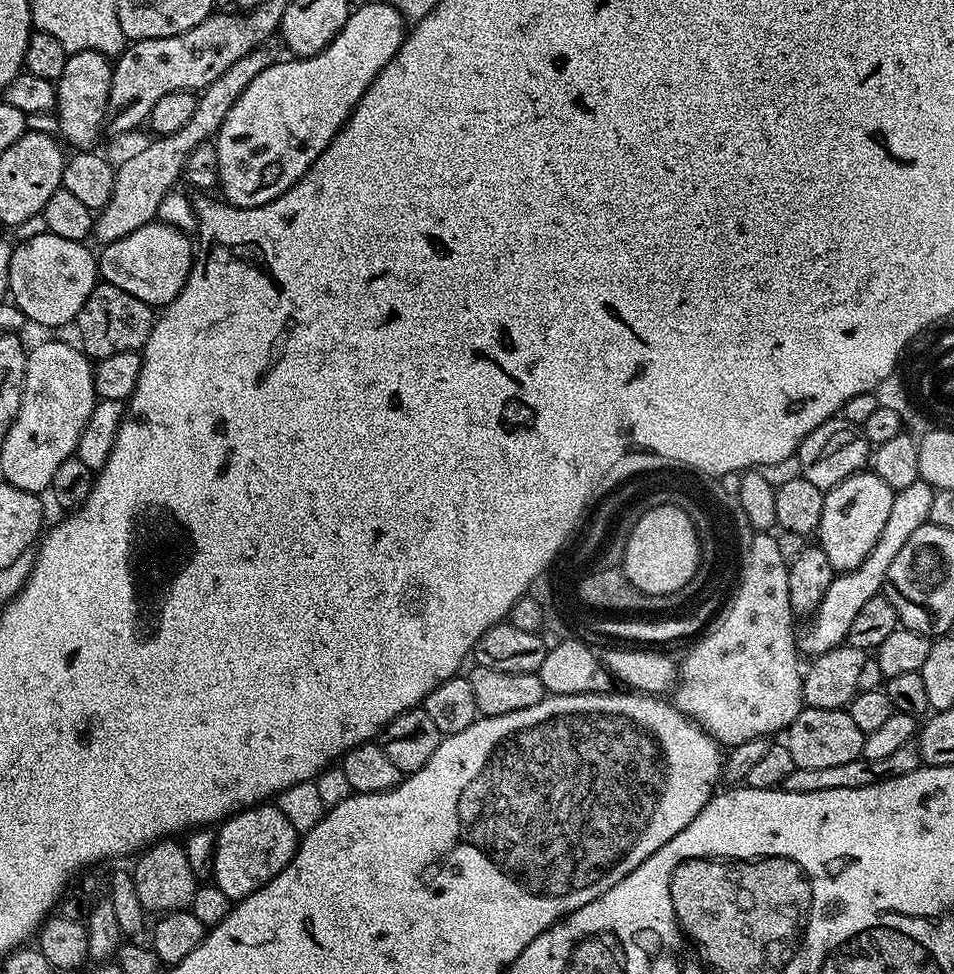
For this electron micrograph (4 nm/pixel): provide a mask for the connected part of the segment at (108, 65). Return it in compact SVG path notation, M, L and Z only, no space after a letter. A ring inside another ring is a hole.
M98 50L73 52L68 57L56 85L55 123L60 123L59 135L69 140L76 150L88 150L100 136L100 128L105 127L110 98L113 61Z

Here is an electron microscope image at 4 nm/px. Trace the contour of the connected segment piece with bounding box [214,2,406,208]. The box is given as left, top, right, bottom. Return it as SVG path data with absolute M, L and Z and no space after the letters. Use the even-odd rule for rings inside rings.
M387 2L364 4L357 12L356 9L349 11L348 20L342 26L342 30L326 45L323 52L313 56L287 58L288 60L280 58L266 70L262 70L262 74L258 74L254 78L254 82L250 82L250 86L246 86L246 90L242 90L238 102L234 102L234 106L230 106L220 131L214 137L214 143L218 150L218 174L220 175L218 188L219 191L224 191L222 193L223 199L236 208L257 208L274 198L278 198L286 190L290 190L290 186L294 186L294 182L298 182L302 178L302 174L306 174L306 170L319 158L322 150L326 150L326 146L340 133L341 126L348 121L348 115L352 113L352 109L360 103L362 94L366 94L370 82L374 82L374 78L384 69L386 62L390 62L390 58L394 58L394 54L402 46L405 35L406 22L402 18L402 14L398 14L398 10L394 10L394 6L390 6Z

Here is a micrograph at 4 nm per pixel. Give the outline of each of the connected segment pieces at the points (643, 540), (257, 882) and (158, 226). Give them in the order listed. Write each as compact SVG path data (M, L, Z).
M660 505L653 508L645 508L644 513L637 520L631 521L627 529L628 541L624 550L622 571L624 577L638 590L642 590L651 596L671 594L676 590L682 590L690 578L694 578L700 562L700 542L695 526L687 516L686 511L676 505Z
M260 802L251 808L245 808L243 812L235 812L219 825L220 832L215 833L216 849L212 855L212 875L211 879L233 902L245 900L250 894L254 894L266 882L270 882L280 871L292 861L292 855L296 853L298 834L294 826L290 826L290 818L282 814L282 810L277 808L275 803Z
M153 222L126 234L126 238L103 245L98 256L98 276L105 284L118 286L134 294L138 302L149 306L167 306L188 281L194 259L194 244L183 231L169 224Z

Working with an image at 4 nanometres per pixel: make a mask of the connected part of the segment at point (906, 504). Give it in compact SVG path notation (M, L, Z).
M918 479L906 490L898 490L892 497L890 515L886 518L886 526L882 526L882 534L878 534L878 542L874 542L874 550L866 554L866 558L854 570L833 575L830 586L826 590L815 612L811 613L812 625L798 636L798 648L801 653L815 658L823 652L829 652L839 648L845 643L847 631L850 630L854 618L862 606L875 596L881 595L882 589L888 583L888 571L890 562L906 546L907 540L930 518L930 506L934 502L934 494L937 489L925 480Z

